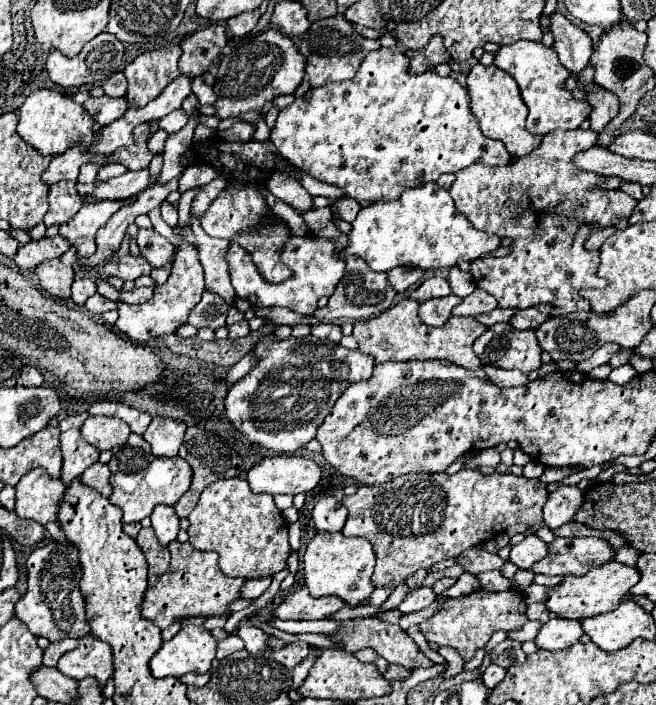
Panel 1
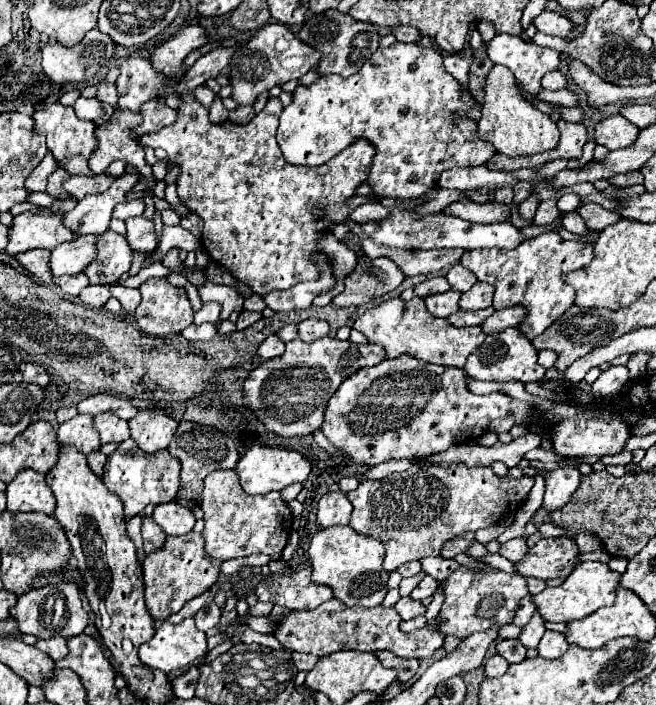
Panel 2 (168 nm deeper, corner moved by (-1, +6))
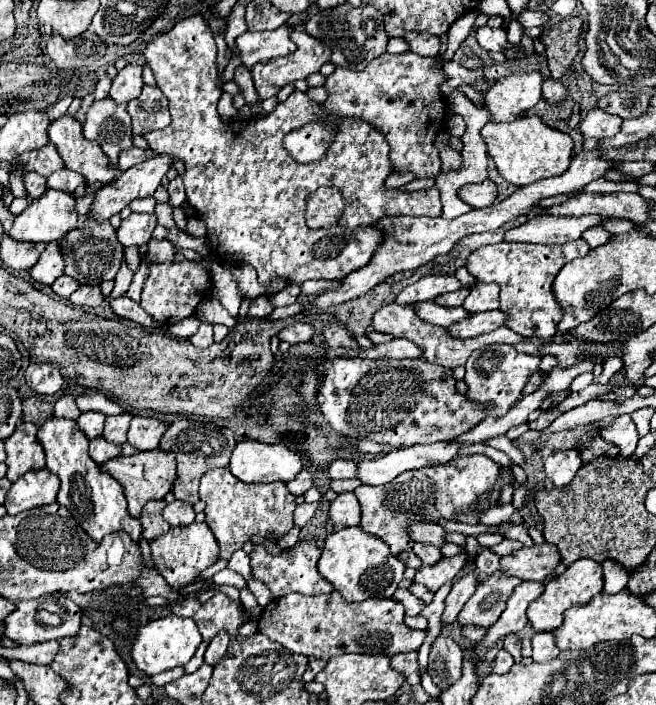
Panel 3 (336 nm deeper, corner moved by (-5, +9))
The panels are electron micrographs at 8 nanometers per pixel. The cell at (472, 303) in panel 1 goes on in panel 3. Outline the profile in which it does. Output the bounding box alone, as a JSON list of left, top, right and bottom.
[463,282,499,312]

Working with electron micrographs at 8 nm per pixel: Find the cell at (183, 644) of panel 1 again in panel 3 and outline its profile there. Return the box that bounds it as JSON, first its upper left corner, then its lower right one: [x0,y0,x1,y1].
[131,614,203,676]

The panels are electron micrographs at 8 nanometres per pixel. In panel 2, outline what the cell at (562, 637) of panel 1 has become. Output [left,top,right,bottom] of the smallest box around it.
[537,631,569,659]

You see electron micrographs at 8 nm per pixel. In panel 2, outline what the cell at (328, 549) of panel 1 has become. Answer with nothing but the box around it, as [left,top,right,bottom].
[309,525,389,607]

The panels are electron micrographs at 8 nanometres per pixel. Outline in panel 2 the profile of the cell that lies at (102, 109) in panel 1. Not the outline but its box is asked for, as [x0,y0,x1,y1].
[73,97,105,121]

